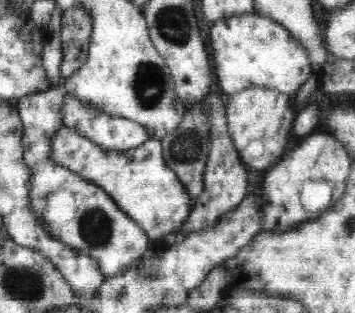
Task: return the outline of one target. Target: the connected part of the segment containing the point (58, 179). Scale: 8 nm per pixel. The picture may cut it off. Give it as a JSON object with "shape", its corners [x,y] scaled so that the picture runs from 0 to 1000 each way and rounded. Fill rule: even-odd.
{"shape":[[[146,275],[121,294],[82,297],[48,323],[65,399],[65,505],[85,537],[82,658],[90,658],[101,709],[130,728],[146,760],[197,783],[234,815],[254,815],[276,840],[299,898],[299,888],[344,879],[377,834],[400,827],[423,757],[282,594],[141,511],[146,438],[183,403],[175,390],[175,323],[189,300],[180,275]]]}

